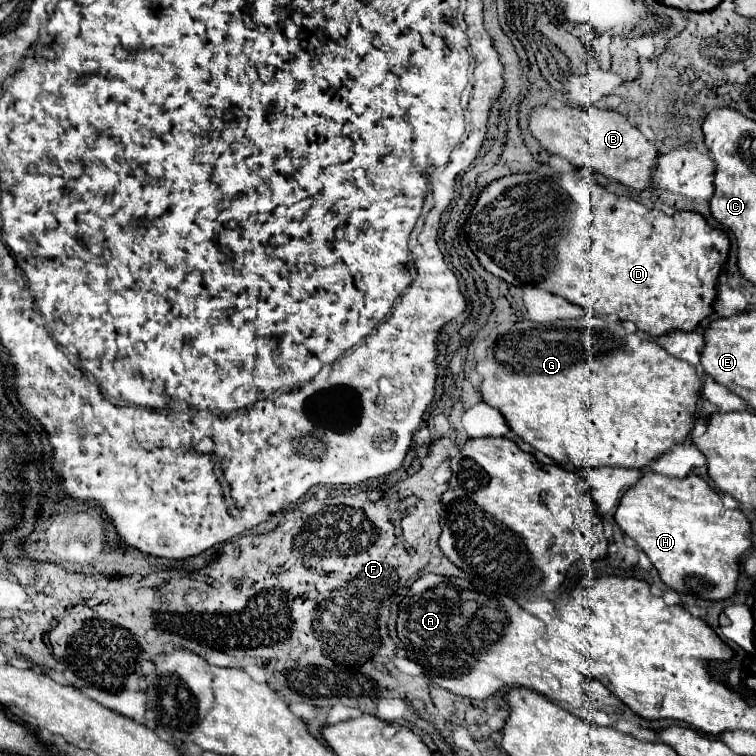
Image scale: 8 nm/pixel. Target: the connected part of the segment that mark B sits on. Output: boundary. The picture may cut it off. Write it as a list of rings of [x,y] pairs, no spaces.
[[[536,107],[530,115],[530,131],[544,149],[568,159],[576,167],[588,167],[636,191],[656,187],[652,169],[656,169],[658,149],[616,111],[592,107]]]

